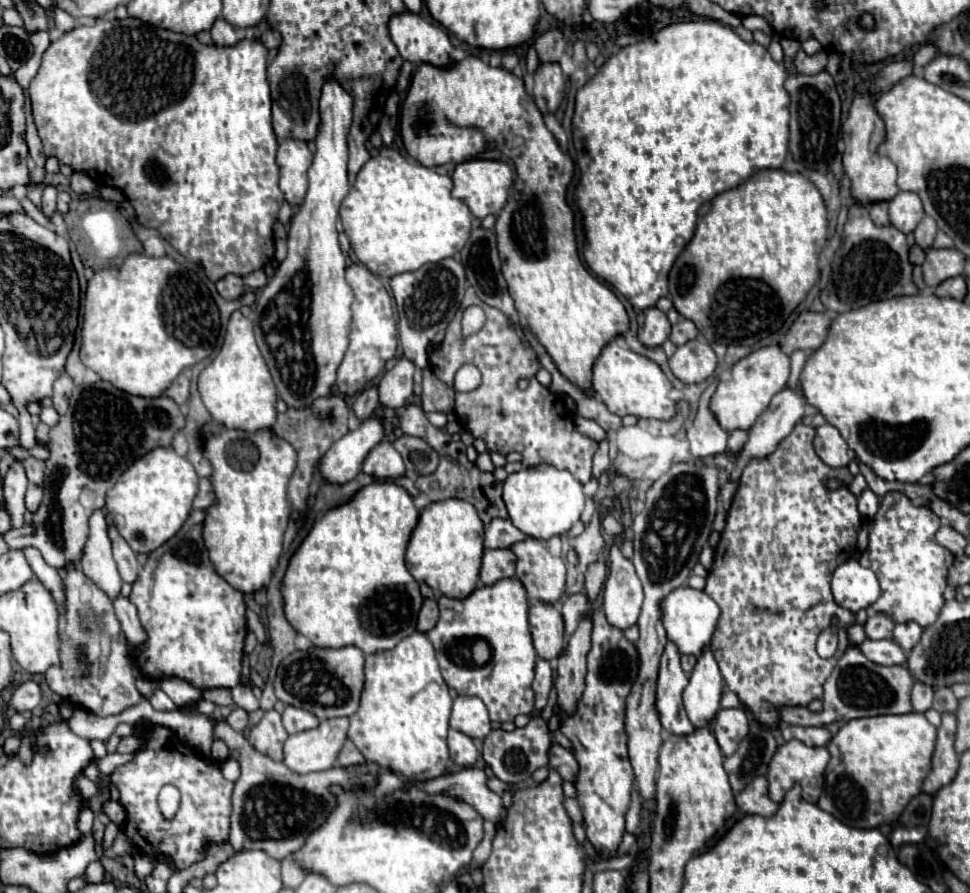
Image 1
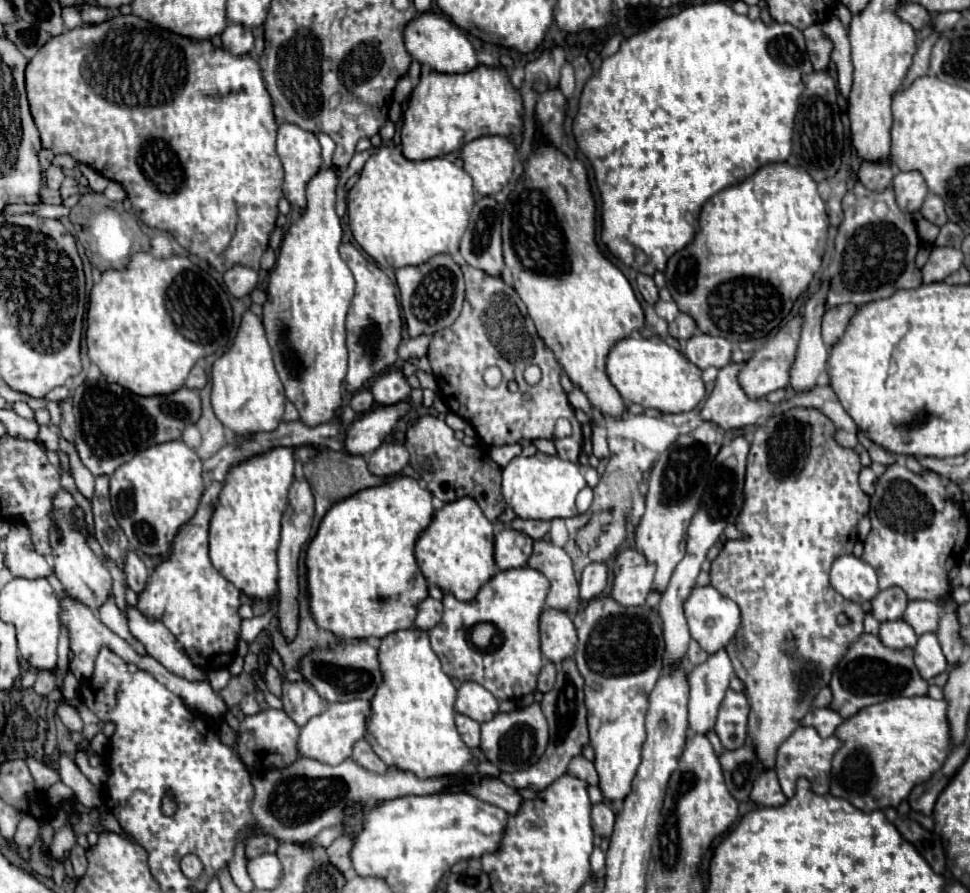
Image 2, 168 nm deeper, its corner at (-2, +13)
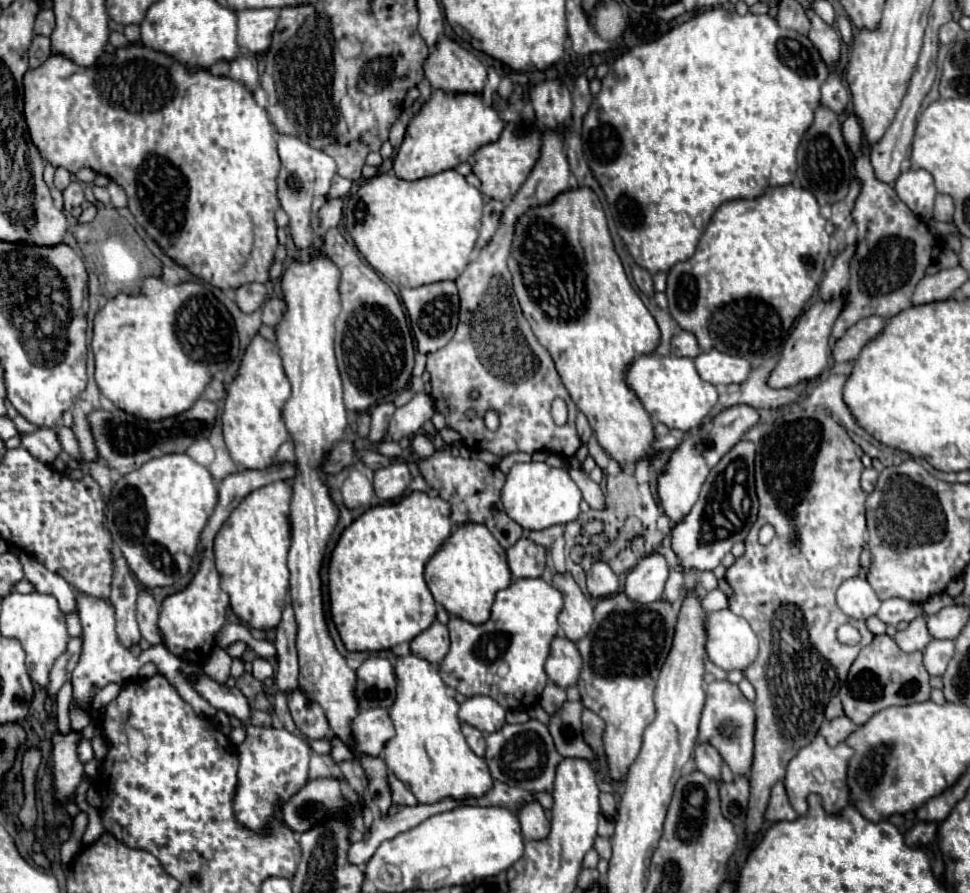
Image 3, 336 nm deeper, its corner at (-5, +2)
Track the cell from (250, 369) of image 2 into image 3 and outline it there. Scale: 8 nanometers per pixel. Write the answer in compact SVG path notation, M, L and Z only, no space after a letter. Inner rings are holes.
M260 334L250 342L244 354L238 376L228 388L222 428L232 460L246 470L264 470L274 464L274 454L288 440L288 430L282 420L282 408L290 396L290 382L282 368L278 346L264 340Z

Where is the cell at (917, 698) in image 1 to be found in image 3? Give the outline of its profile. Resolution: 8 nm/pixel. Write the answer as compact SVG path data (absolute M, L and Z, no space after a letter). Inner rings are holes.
M932 640L924 650L924 664L930 676L942 676L954 656L952 640Z

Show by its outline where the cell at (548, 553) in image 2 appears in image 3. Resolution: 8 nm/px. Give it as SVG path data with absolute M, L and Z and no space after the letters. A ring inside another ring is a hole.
M554 574L552 584L564 596L564 610L558 616L560 630L568 640L578 642L590 632L590 626L594 622L594 606L582 594L582 590L578 588L578 584L570 574L564 574L564 576Z

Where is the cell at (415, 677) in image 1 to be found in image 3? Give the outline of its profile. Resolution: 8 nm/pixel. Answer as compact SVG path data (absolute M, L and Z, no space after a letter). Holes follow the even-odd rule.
M400 656L396 662L398 692L390 708L396 736L386 742L382 758L390 772L418 798L420 804L434 804L444 798L480 798L492 788L492 776L484 758L476 756L460 732L458 702L448 694L436 668L414 656Z

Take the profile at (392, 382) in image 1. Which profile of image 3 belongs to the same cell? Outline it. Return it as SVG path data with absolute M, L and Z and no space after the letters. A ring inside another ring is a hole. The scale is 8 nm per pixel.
M384 402L384 404L378 404L374 410L372 410L372 428L370 428L370 434L368 434L368 440L372 444L378 444L382 442L386 430L388 430L388 424L390 424L390 418L394 414L394 404L392 402Z

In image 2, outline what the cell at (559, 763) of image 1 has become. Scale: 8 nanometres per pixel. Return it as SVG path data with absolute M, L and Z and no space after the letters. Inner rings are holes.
M577 755L577 757L571 759L571 763L569 763L569 767L567 767L567 773L573 775L573 777L577 777L577 779L587 781L589 785L597 785L597 781L599 781L593 763L587 761L583 755Z

